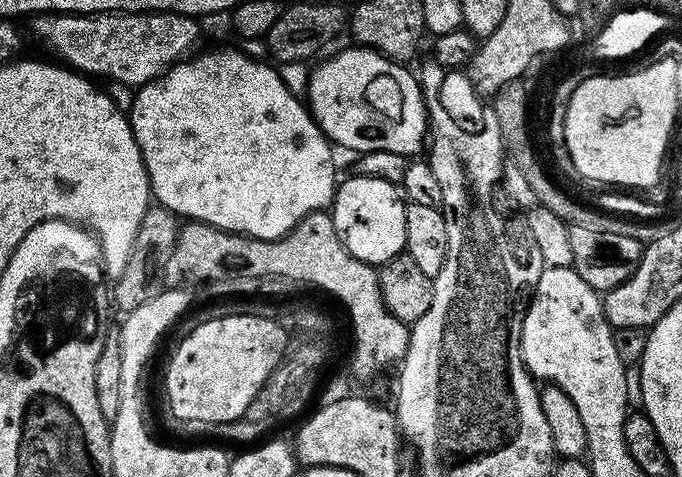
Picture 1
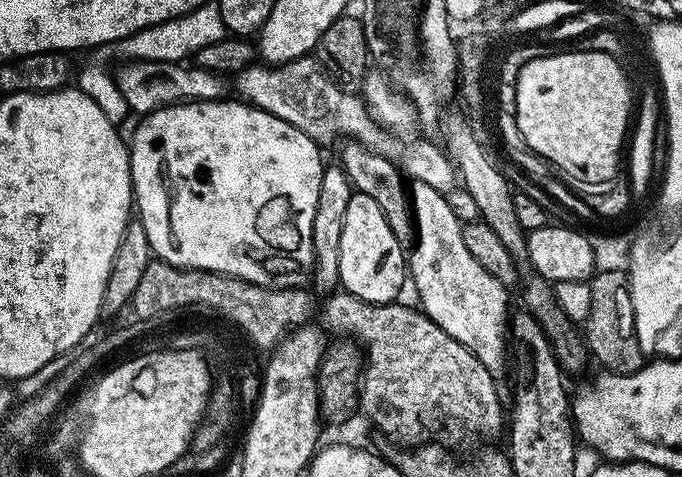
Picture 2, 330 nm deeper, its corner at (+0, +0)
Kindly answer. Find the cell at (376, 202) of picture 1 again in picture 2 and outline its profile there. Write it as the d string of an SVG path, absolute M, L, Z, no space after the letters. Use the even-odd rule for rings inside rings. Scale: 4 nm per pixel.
M353 191L350 207L346 209L346 222L342 226L342 258L338 262L340 284L343 291L354 294L371 304L390 304L406 288L406 252L394 238L390 222L374 198Z

